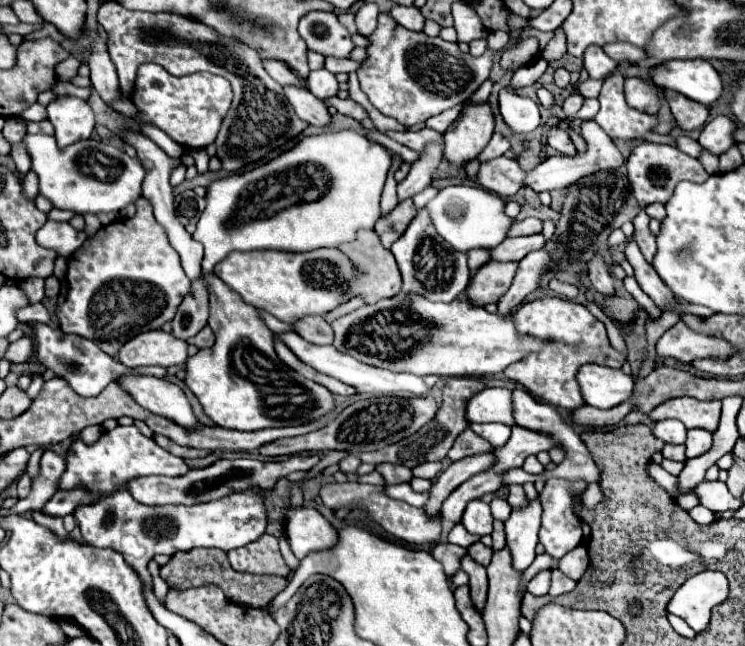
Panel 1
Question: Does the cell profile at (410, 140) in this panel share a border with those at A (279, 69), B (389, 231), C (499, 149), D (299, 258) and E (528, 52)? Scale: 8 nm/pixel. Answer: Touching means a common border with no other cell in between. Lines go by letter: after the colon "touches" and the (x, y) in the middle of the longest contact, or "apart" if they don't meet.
A: apart
B: apart
C: apart
D: apart
E: apart

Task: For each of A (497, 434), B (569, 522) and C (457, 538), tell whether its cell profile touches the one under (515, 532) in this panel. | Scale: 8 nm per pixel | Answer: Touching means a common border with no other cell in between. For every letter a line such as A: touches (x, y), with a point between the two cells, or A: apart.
A: apart
B: touches (541, 518)
C: apart

